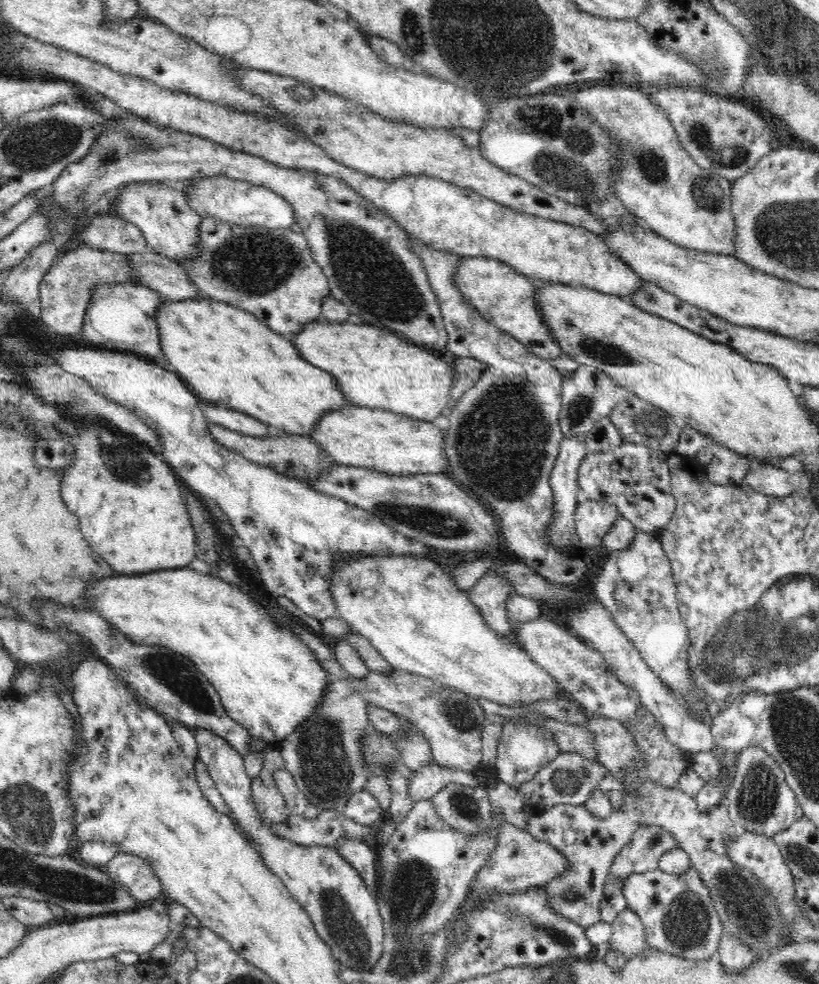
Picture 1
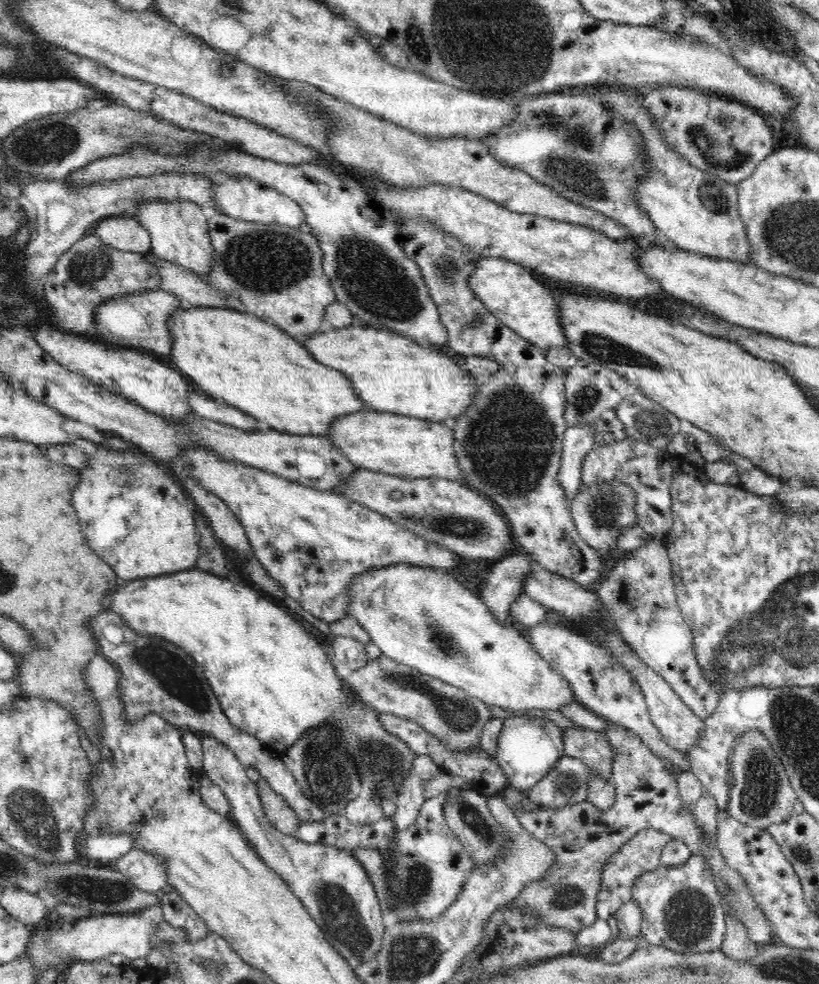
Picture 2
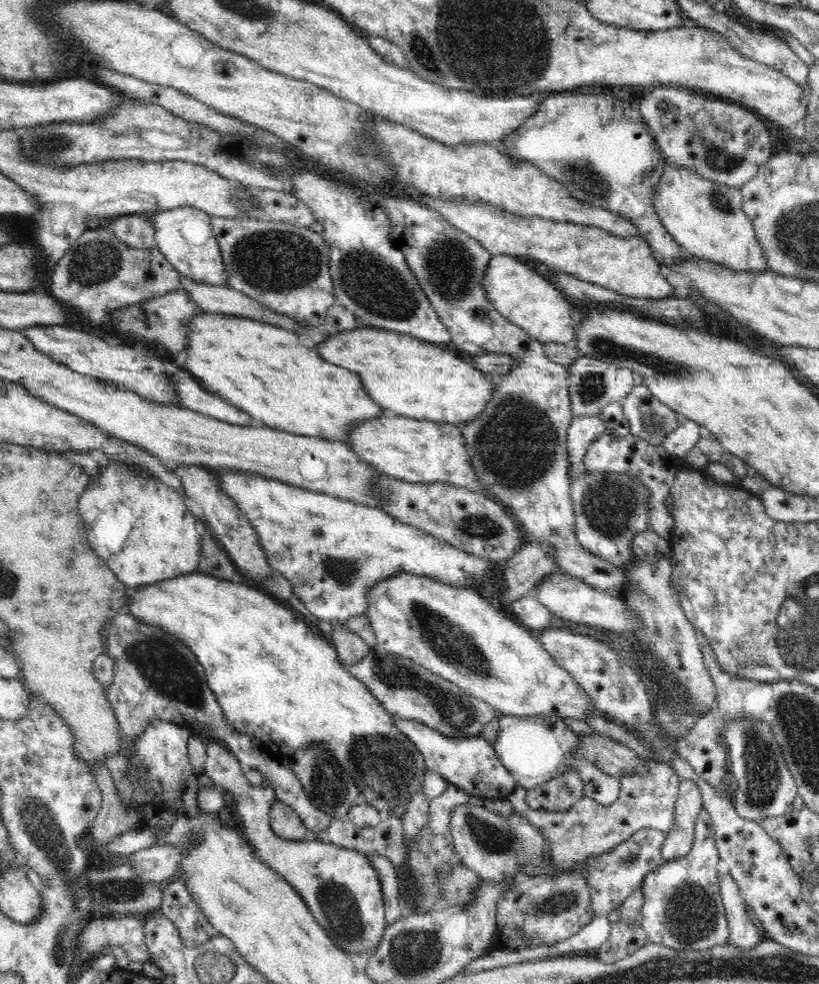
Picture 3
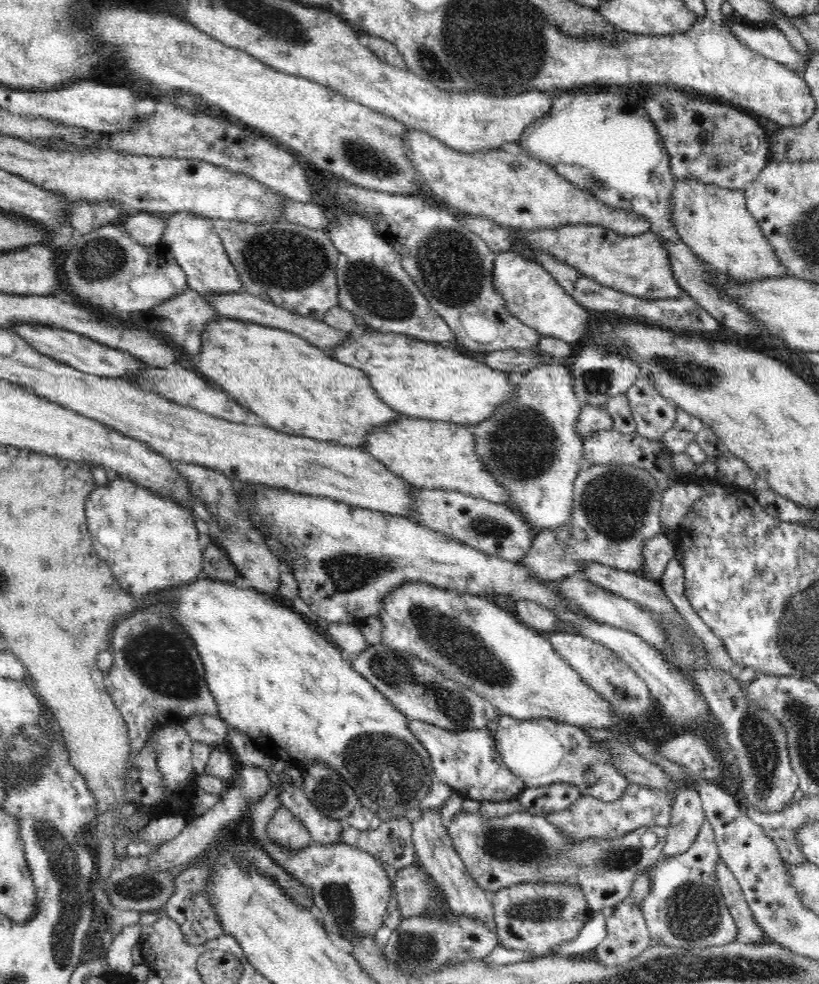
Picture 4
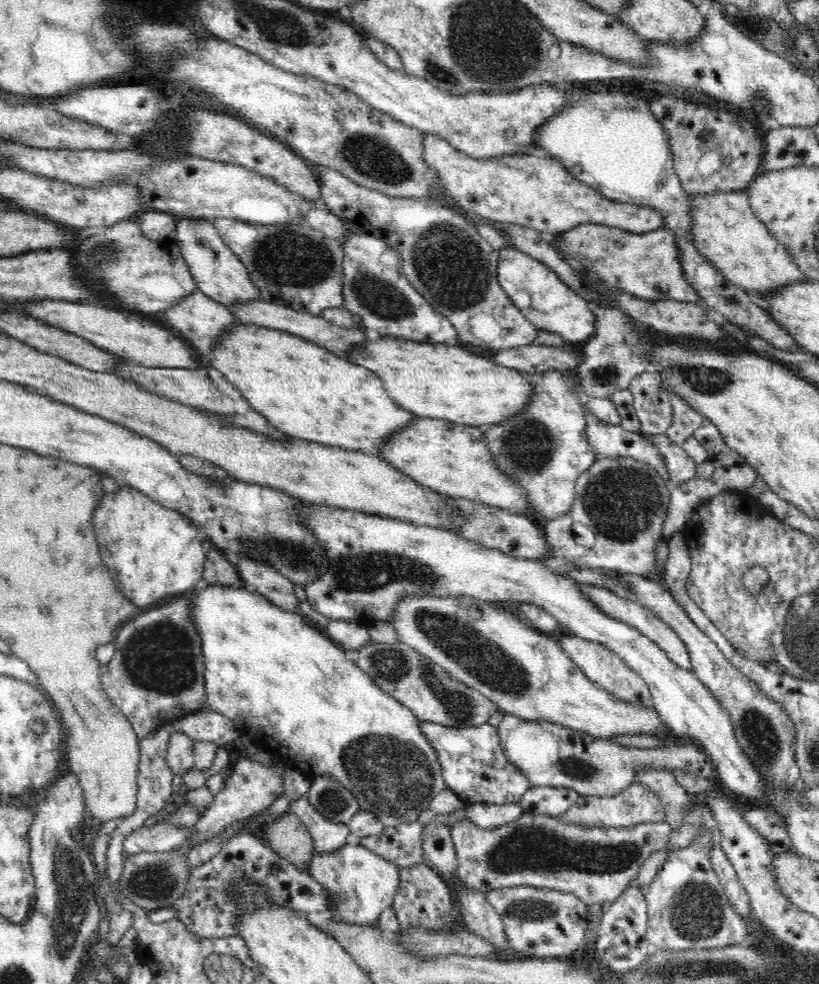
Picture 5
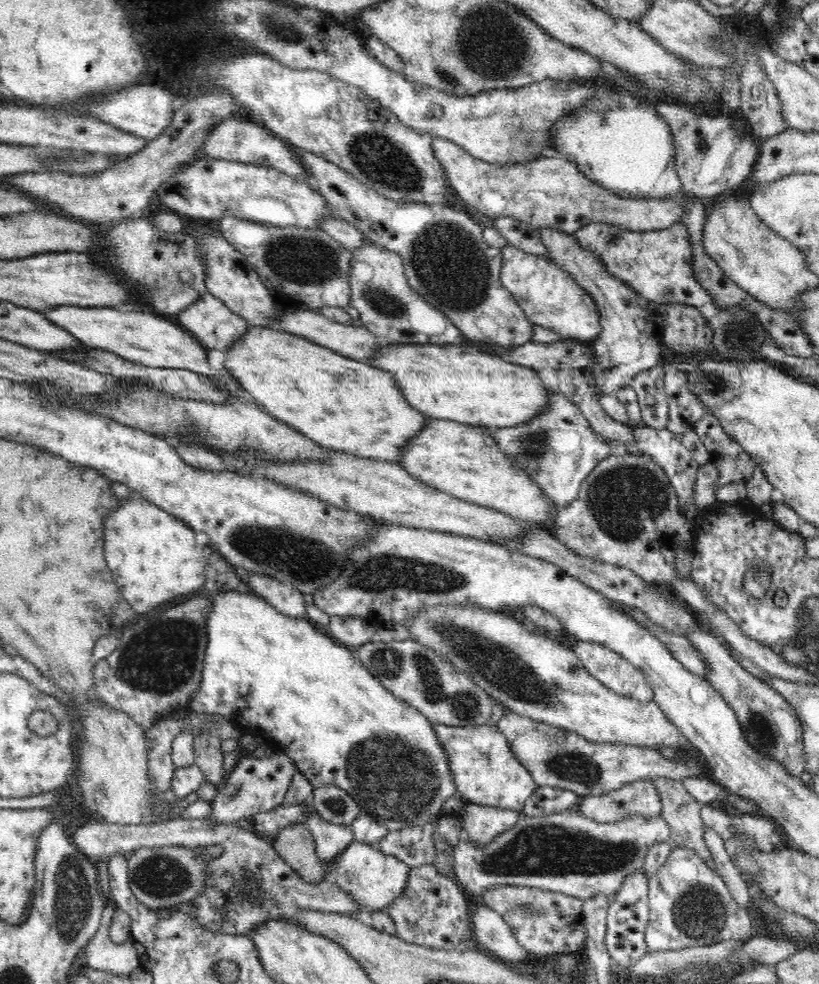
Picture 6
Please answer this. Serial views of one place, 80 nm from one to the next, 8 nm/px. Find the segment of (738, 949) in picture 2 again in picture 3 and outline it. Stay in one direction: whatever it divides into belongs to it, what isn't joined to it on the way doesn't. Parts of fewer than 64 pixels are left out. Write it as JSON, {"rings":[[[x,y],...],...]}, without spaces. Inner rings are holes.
{"rings":[[[731,873],[719,876],[719,891],[730,926],[727,944],[740,950],[752,950],[766,938],[756,924],[752,923],[748,905]]]}

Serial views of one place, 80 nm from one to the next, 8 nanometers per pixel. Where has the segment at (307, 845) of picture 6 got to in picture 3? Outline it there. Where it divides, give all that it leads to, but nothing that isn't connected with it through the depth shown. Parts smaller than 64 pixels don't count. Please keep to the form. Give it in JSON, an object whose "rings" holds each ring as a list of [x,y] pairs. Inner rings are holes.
{"rings":[[[278,799],[272,803],[269,819],[271,827],[278,837],[296,842],[308,839],[308,830],[302,819],[300,819],[299,814]]]}

